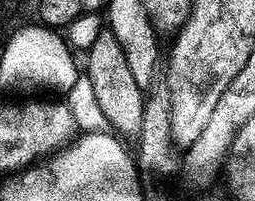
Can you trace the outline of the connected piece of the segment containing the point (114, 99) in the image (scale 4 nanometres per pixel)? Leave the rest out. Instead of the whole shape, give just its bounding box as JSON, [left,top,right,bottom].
[83,29,145,137]

